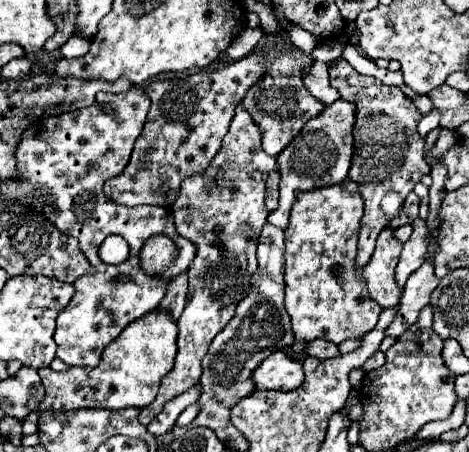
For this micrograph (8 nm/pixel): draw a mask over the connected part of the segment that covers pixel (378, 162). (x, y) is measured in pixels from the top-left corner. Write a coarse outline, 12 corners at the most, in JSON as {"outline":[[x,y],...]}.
{"outline":[[344,58],[330,84],[356,104],[364,216],[356,264],[428,174],[422,114]]}

